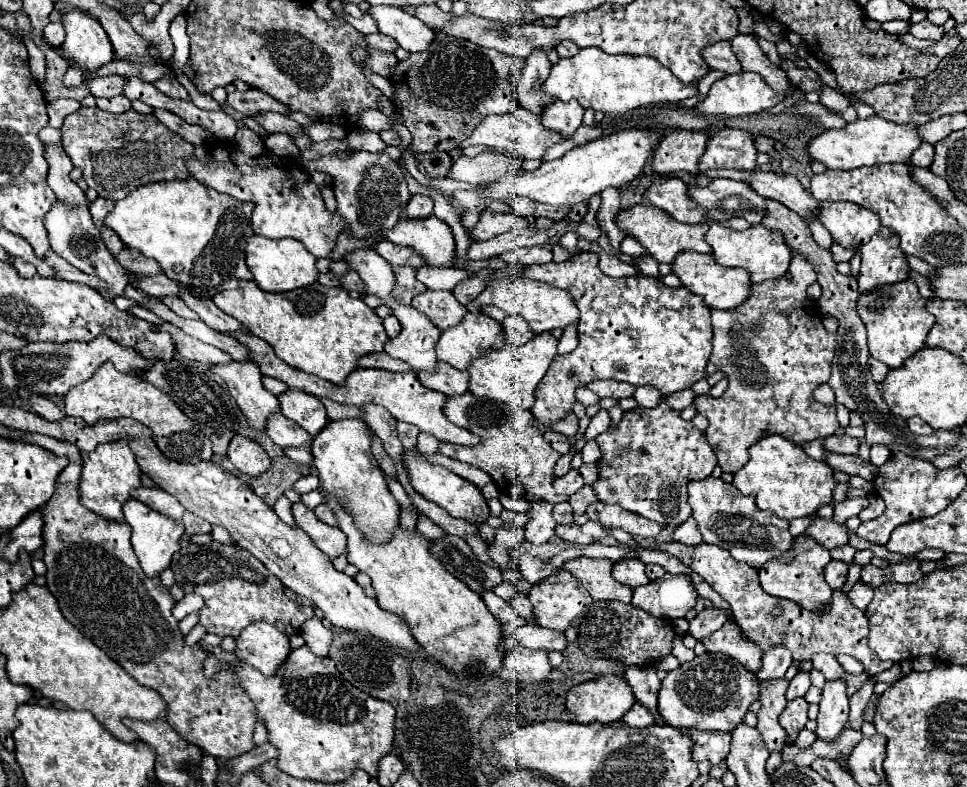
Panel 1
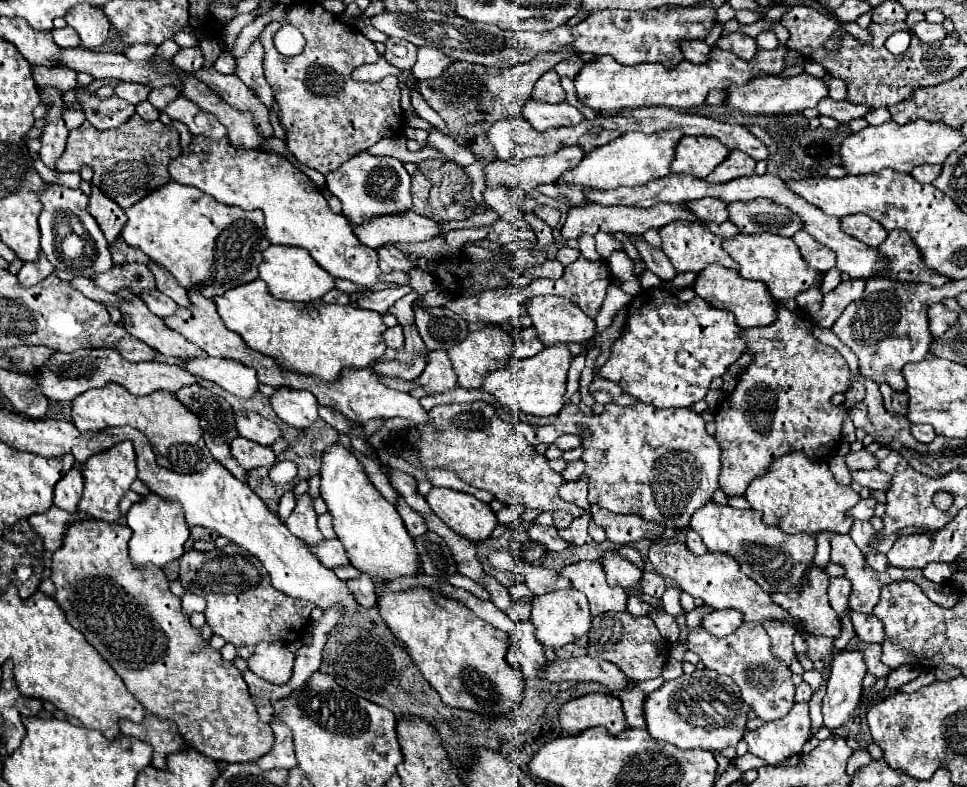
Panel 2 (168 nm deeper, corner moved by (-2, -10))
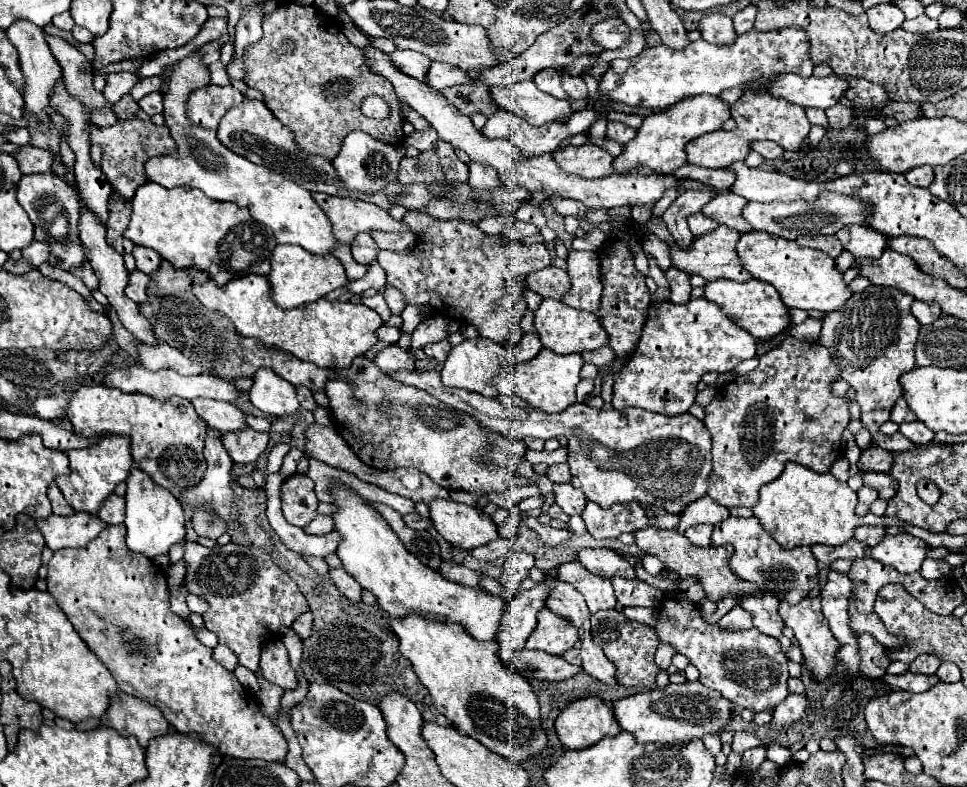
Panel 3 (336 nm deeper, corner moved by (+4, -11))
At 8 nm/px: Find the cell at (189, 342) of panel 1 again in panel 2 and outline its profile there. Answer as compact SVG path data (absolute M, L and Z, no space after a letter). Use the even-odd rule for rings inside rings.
M120 291L120 297L126 299L126 303L120 307L122 311L122 323L124 329L144 341L146 345L154 347L156 351L160 351L162 355L168 357L176 357L176 359L192 359L192 357L208 357L200 347L194 347L194 343L190 343L188 339L184 339L178 331L168 329L160 317L154 317L148 307L142 303L140 297L132 295L130 291Z

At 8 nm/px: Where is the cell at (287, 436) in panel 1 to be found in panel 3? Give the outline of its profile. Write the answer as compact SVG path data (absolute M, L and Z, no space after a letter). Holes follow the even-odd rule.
M198 398L192 402L196 412L206 420L210 428L216 428L220 432L232 432L246 426L244 412L236 408L232 402L212 400L212 398Z

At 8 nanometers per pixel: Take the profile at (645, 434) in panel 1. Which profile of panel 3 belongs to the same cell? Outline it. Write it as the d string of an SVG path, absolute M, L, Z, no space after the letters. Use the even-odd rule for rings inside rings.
M390 372L394 380L402 384L422 388L430 392L444 404L450 404L462 412L468 412L480 424L494 428L496 432L524 440L526 436L548 440L550 436L568 438L568 464L572 476L582 484L582 492L588 500L596 502L602 508L610 508L620 502L640 502L654 508L664 508L668 512L682 512L690 502L702 498L708 490L710 476L710 434L706 426L692 414L680 416L660 416L646 412L642 408L626 408L622 412L596 410L586 404L574 404L560 414L546 414L540 408L508 408L508 418L492 422L492 410L486 406L486 398L462 388L448 388L440 380L440 372Z

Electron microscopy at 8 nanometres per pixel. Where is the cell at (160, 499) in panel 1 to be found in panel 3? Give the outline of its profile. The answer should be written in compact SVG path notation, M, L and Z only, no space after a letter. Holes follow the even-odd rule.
M108 496L108 500L104 500L104 504L100 506L98 516L106 522L106 524L122 524L124 522L124 510L126 510L126 500L122 496Z

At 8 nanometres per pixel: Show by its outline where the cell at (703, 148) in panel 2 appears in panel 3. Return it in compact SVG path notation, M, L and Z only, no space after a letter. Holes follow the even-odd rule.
M748 92L730 107L731 117L736 121L736 128L730 132L716 130L712 134L704 134L686 146L688 162L702 168L726 168L732 162L746 160L752 142L758 140L774 140L788 152L798 152L804 138L810 132L810 122L804 114L804 108L798 104L788 104L788 100L780 100L770 92Z

